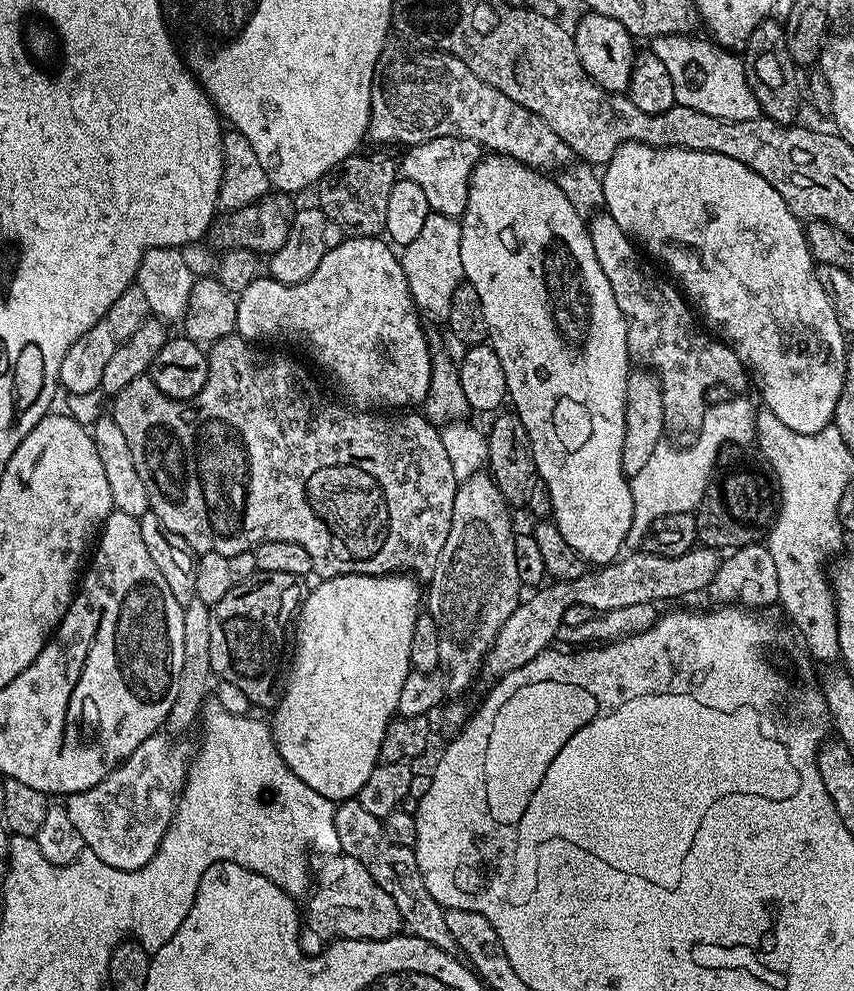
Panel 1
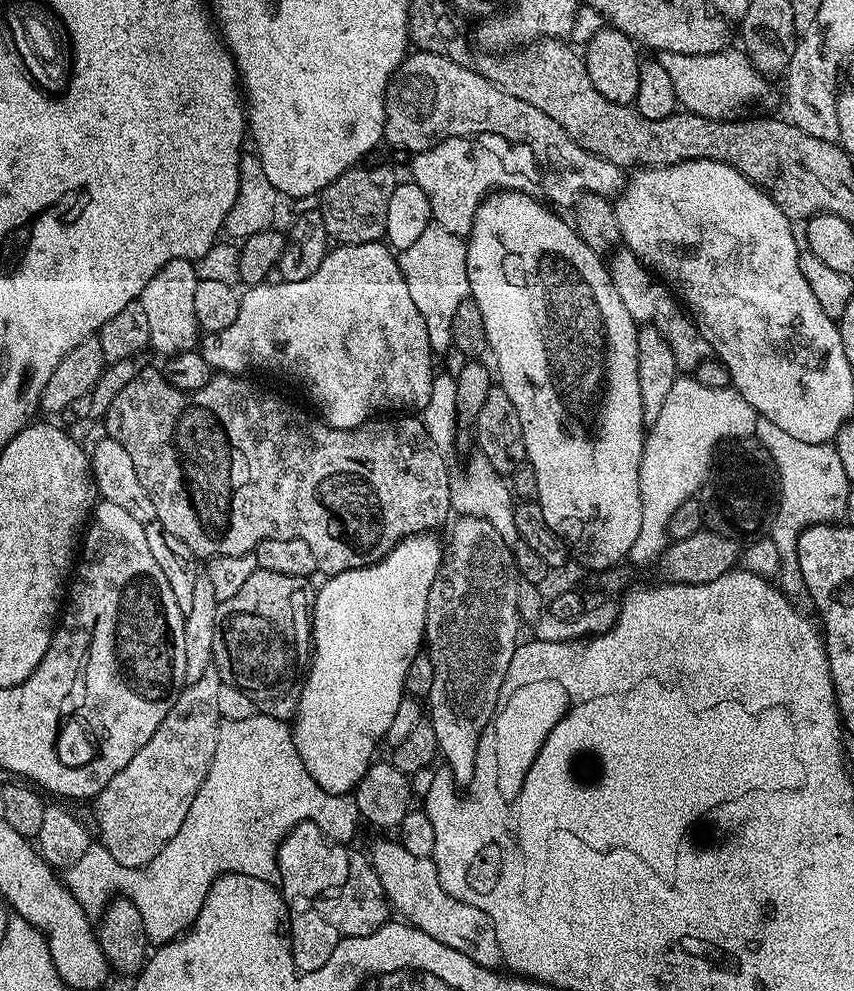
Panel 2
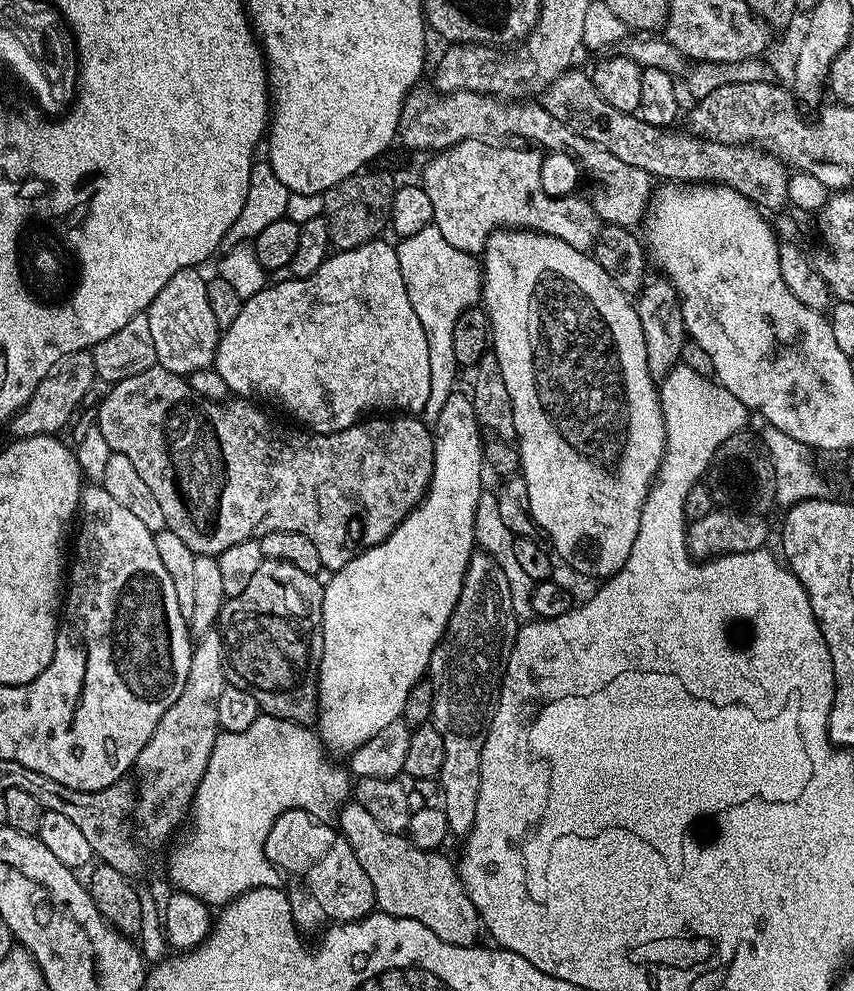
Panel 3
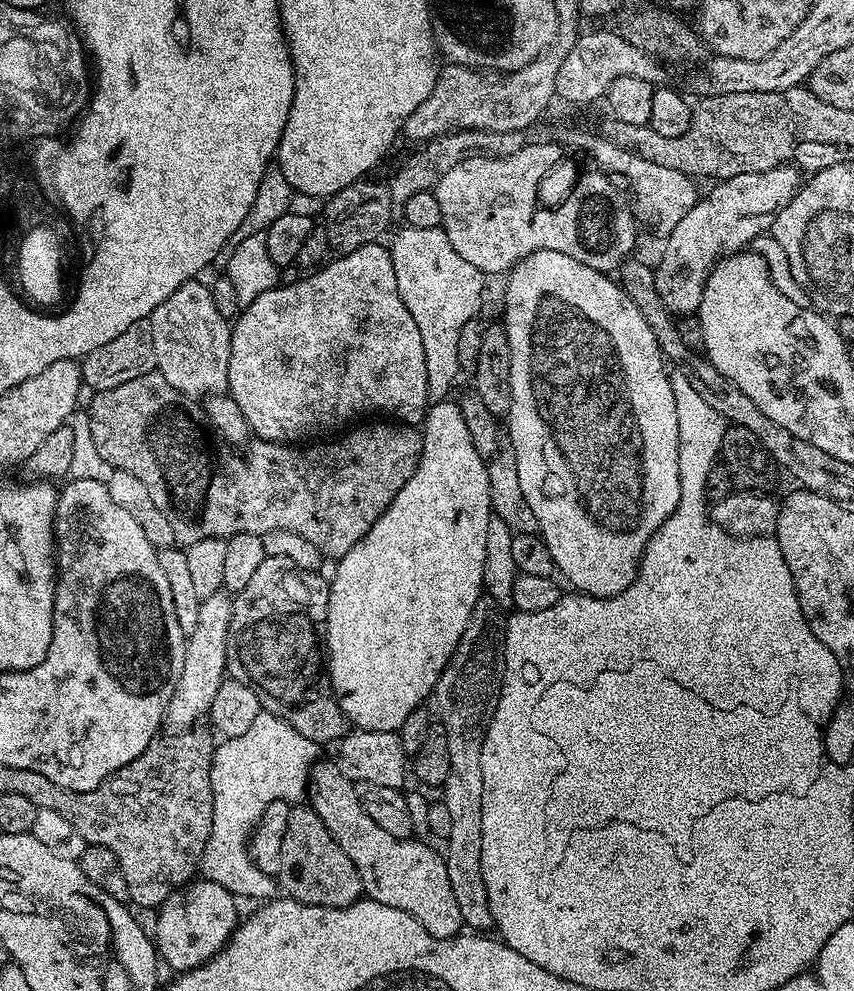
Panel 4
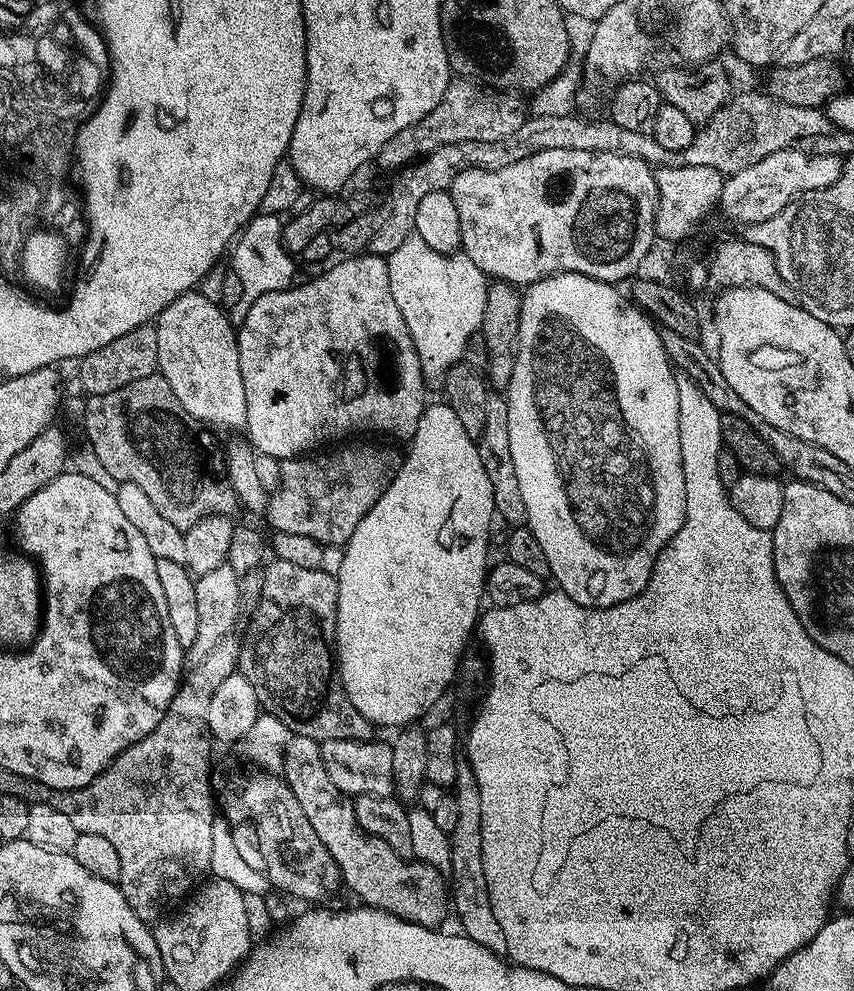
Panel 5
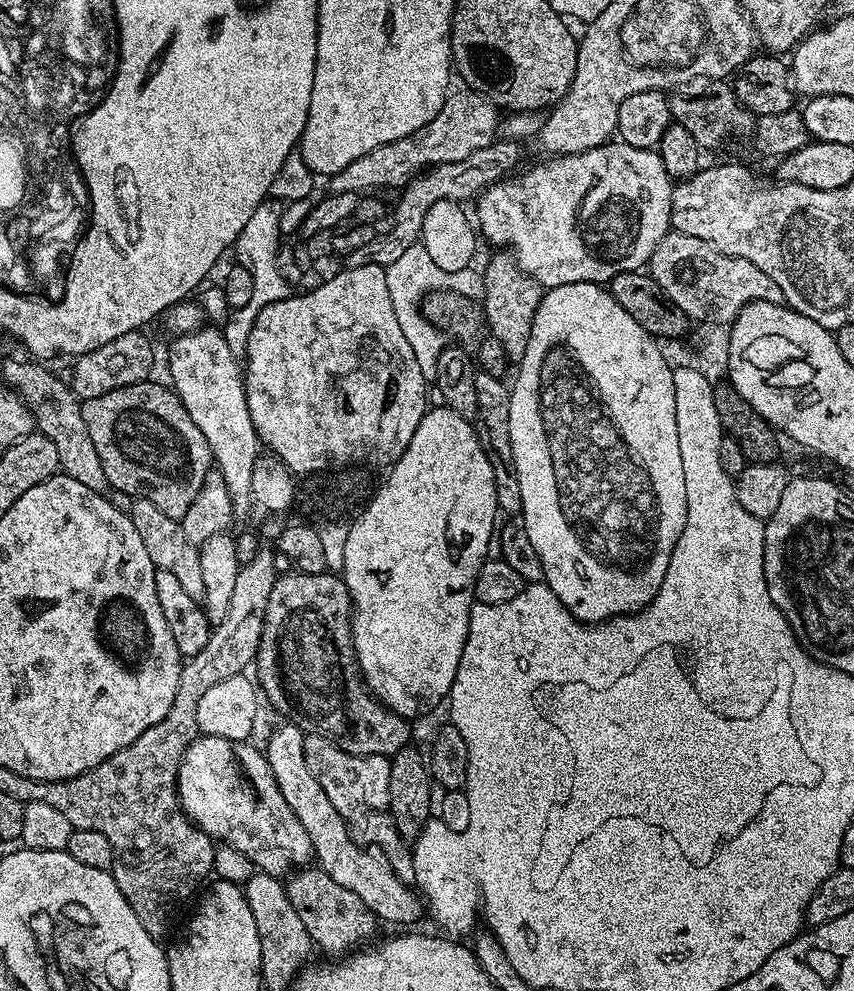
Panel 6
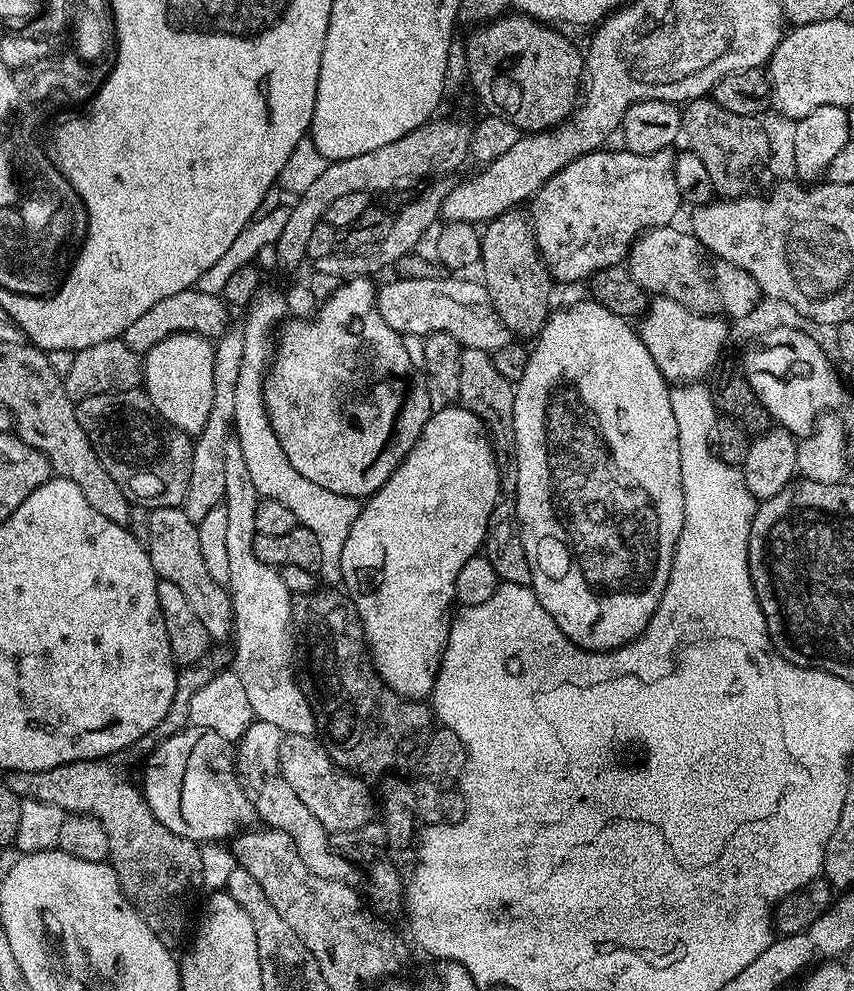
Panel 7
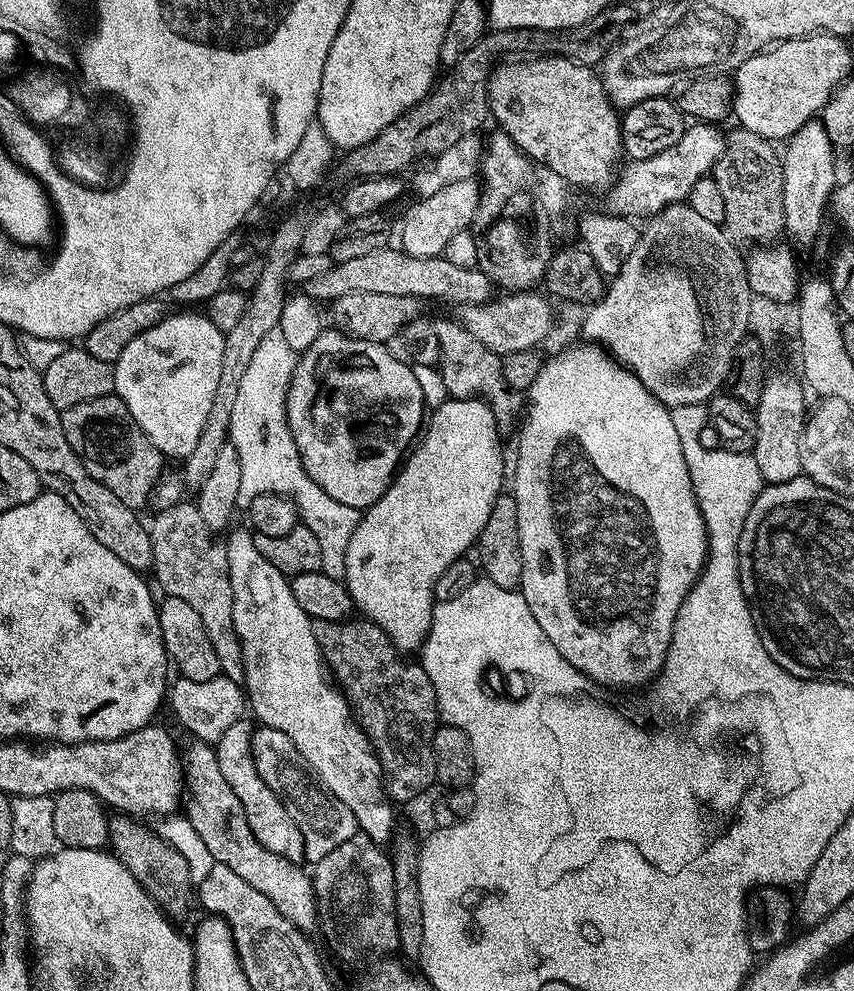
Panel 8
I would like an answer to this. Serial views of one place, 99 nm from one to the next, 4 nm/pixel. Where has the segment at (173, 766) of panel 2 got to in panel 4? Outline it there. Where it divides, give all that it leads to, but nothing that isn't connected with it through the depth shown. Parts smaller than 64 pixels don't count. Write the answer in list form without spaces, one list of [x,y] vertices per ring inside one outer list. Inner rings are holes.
[[[221,590],[210,594],[210,598],[201,600],[198,610],[198,622],[194,634],[186,637],[184,657],[182,658],[182,674],[178,678],[178,686],[174,686],[174,694],[168,703],[167,723],[173,729],[183,730],[199,725],[200,720],[209,715],[214,706],[214,698],[218,694],[218,686],[226,678],[226,638],[230,634],[230,614],[233,597]]]

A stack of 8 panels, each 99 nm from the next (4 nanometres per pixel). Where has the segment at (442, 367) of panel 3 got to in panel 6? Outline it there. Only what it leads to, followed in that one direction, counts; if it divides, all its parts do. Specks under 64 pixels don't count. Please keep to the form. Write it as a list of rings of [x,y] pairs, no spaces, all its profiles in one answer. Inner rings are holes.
[[[417,242],[386,268],[386,287],[390,290],[390,302],[394,302],[394,314],[398,318],[398,326],[402,326],[402,334],[406,334],[410,350],[414,350],[414,358],[418,358],[418,370],[422,370],[425,381],[435,381],[438,374],[438,358],[446,347],[446,336],[424,316],[421,301],[429,292],[443,291],[456,292],[460,296],[473,298],[483,297],[483,275],[472,266],[454,273],[446,273],[445,270],[438,268],[433,258],[430,258],[424,245]]]

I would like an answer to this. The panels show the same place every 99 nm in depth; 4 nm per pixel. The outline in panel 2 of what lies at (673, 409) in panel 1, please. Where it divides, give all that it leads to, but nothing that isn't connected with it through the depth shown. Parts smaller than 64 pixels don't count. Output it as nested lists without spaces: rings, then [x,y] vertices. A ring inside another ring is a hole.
[[[620,246],[611,253],[608,273],[612,275],[612,285],[614,290],[618,290],[618,298],[622,298],[622,306],[630,310],[637,325],[654,327],[662,334],[662,338],[666,338],[670,350],[674,350],[677,369],[696,369],[713,355],[706,338],[702,338],[702,334],[696,329],[695,319],[685,311],[672,289],[649,272],[629,248]]]

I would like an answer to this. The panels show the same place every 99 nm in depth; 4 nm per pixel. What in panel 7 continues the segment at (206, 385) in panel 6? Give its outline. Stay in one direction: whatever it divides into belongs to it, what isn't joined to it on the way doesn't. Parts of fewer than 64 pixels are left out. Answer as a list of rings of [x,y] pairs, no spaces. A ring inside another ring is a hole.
[[[234,438],[229,439],[226,450],[224,451],[224,461],[226,462],[226,486],[224,487],[224,499],[222,505],[226,508],[227,516],[227,537],[226,551],[228,557],[228,565],[230,566],[230,574],[226,581],[226,587],[232,598],[232,622],[234,625],[234,645],[236,644],[236,665],[234,671],[236,677],[242,682],[242,687],[246,690],[246,699],[250,701],[250,710],[253,717],[262,722],[270,722],[270,726],[276,731],[287,734],[288,736],[312,736],[315,733],[316,720],[318,721],[317,713],[314,711],[314,704],[311,699],[304,697],[304,692],[300,689],[300,684],[296,681],[296,668],[292,663],[296,660],[296,636],[292,633],[292,624],[294,628],[294,597],[292,593],[286,590],[286,586],[282,582],[279,571],[273,568],[272,565],[262,562],[262,558],[258,558],[258,554],[254,554],[254,538],[256,535],[256,527],[254,526],[254,510],[258,503],[258,497],[254,486],[250,482],[250,474],[246,471],[246,462],[242,458],[242,450],[240,444]]]

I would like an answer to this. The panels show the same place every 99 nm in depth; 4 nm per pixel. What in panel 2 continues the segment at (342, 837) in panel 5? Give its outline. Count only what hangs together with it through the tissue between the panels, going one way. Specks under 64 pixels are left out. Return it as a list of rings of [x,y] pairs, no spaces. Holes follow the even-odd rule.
[[[399,839],[376,840],[370,851],[373,870],[377,872],[382,890],[388,900],[391,911],[396,912],[401,921],[412,924],[418,930],[430,934],[442,946],[450,946],[450,950],[458,950],[458,954],[466,954],[478,966],[486,966],[493,970],[502,964],[498,934],[494,934],[494,922],[478,910],[478,906],[470,906],[470,902],[462,902],[450,894],[440,884],[436,863],[431,856],[410,854]]]

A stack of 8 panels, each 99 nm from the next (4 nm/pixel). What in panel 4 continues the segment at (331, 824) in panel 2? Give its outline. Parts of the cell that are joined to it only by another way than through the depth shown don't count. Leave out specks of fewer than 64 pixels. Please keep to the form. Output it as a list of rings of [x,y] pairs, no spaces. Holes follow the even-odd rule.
[[[263,710],[246,729],[246,734],[229,736],[216,744],[210,770],[214,794],[214,818],[199,871],[203,879],[226,886],[233,896],[267,902],[277,895],[278,885],[252,859],[250,841],[265,810],[274,802],[303,801],[310,792],[312,766],[321,759],[321,745],[302,738],[294,726]]]

